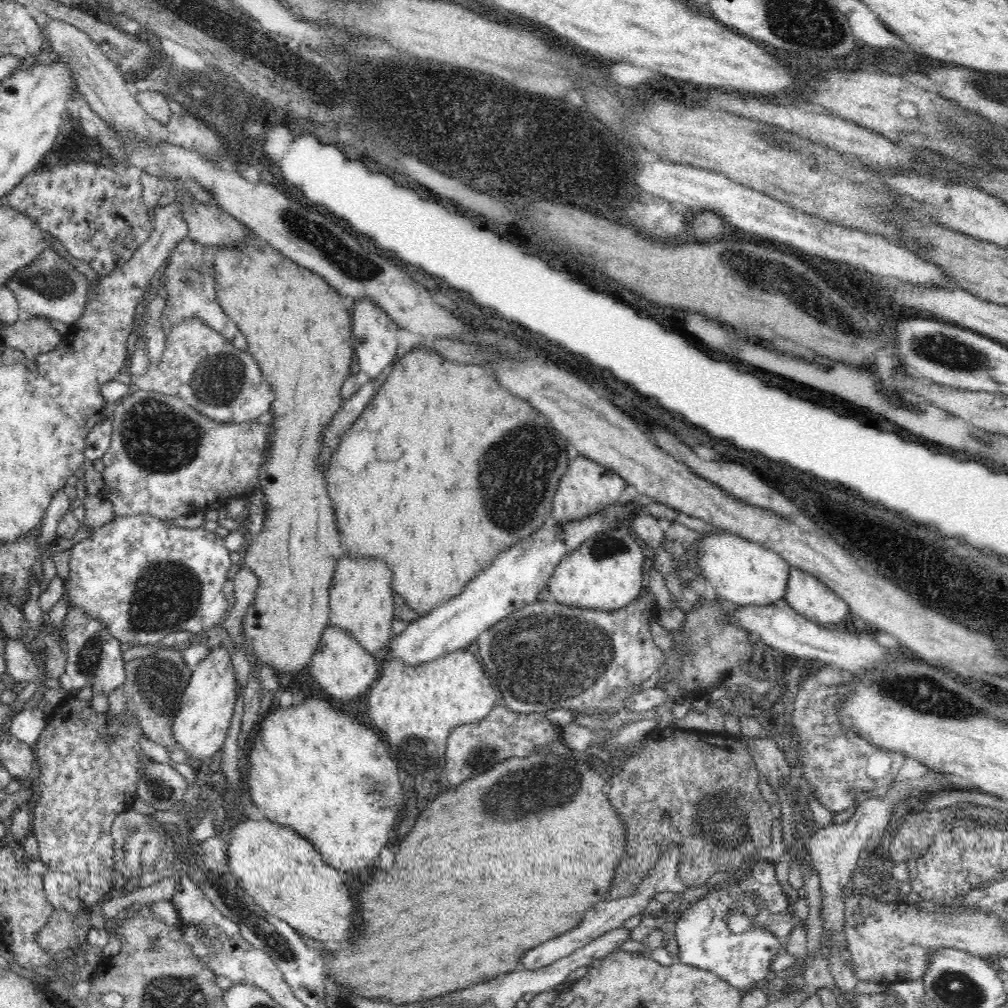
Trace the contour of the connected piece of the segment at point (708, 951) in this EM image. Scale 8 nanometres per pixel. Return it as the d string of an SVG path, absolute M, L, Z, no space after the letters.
M757 855L754 857L755 862L737 880L730 880L726 884L712 888L709 893L686 906L674 917L674 932L681 962L695 966L697 969L709 970L743 992L761 985L770 977L770 962L783 952L784 944L767 930L768 923L765 927L761 927L760 923L751 923L749 931L732 933L726 923L732 915L730 908L739 904L740 907L735 913L744 913L752 918L759 912L763 912L754 904L756 898L759 898L763 904L766 904L766 913L773 912L779 915L788 913L786 893L782 891L780 881L777 879L775 863Z

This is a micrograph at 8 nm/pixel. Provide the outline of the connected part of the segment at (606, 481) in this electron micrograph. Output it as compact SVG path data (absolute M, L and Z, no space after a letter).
M585 456L572 458L568 462L566 474L560 478L558 490L554 495L552 517L556 524L564 525L606 511L608 506L618 502L620 494L624 492L627 485L619 474L599 462L594 462Z

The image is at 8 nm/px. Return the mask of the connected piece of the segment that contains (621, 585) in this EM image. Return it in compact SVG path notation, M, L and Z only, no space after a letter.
M612 526L588 538L578 550L564 557L552 573L548 589L560 604L594 610L620 610L641 594L642 564L644 552L636 538Z

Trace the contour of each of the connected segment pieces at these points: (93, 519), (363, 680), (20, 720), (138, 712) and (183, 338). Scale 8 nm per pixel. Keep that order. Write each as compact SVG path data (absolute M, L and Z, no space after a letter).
M78 474L78 480L75 484L75 487L77 489L77 501L76 503L80 503L85 508L86 513L86 520L84 520L83 524L88 525L88 527L92 527L92 530L97 529L98 527L102 527L104 524L110 523L115 519L115 513L114 513L114 507L112 507L112 503L110 503L109 500L106 500L102 497L101 494L98 494L96 496L90 496L87 494L86 490L86 483L84 484L84 479L79 480L79 474Z
M326 626L320 638L316 654L308 666L318 688L324 690L325 696L333 700L336 706L346 706L361 694L367 694L369 688L379 677L379 667L374 656L364 651L351 633L339 626Z
M27 706L14 716L9 733L34 747L47 724L47 717L39 708Z
M166 647L152 656L136 658L125 662L125 682L123 691L127 700L127 710L135 718L137 726L142 728L146 738L161 746L176 748L177 742L172 736L172 723L179 713L184 690L190 682L193 671L184 661L180 647Z
M199 318L186 319L165 334L161 361L151 363L146 374L133 379L135 389L180 397L196 412L216 422L240 424L270 412L275 394L255 358L247 350L236 348Z

